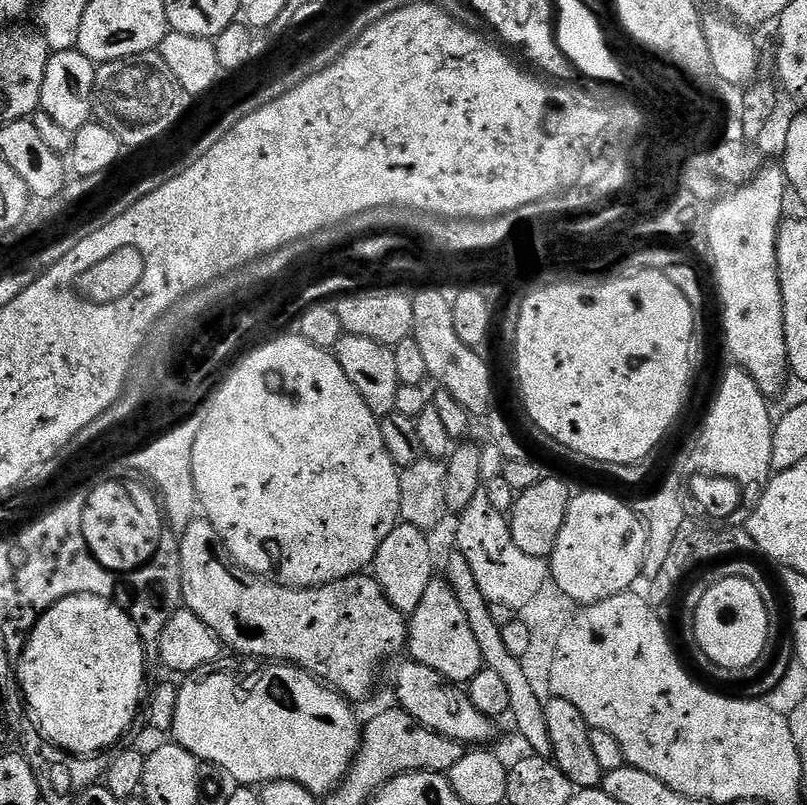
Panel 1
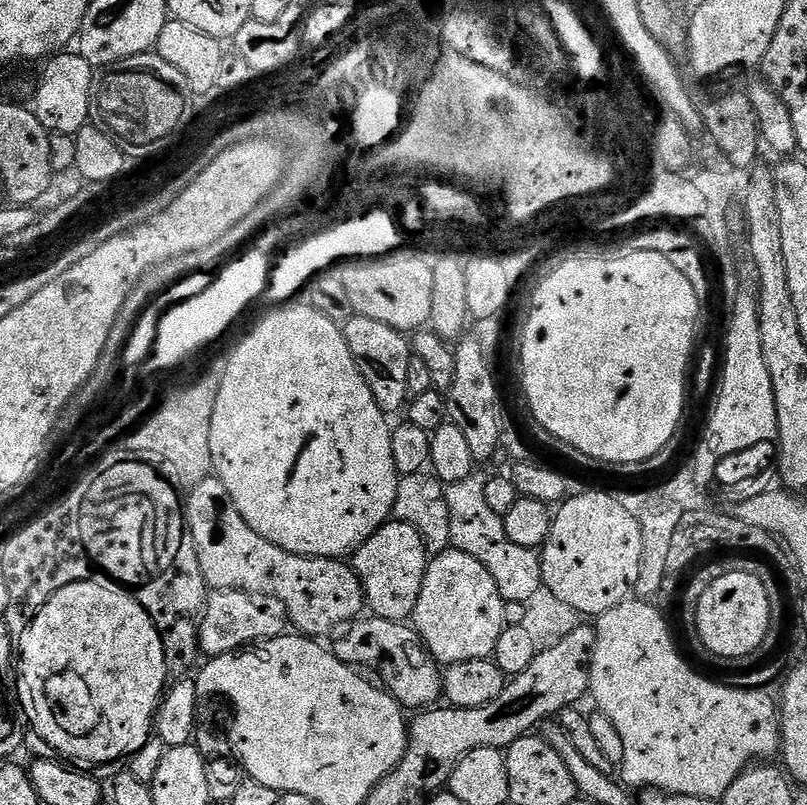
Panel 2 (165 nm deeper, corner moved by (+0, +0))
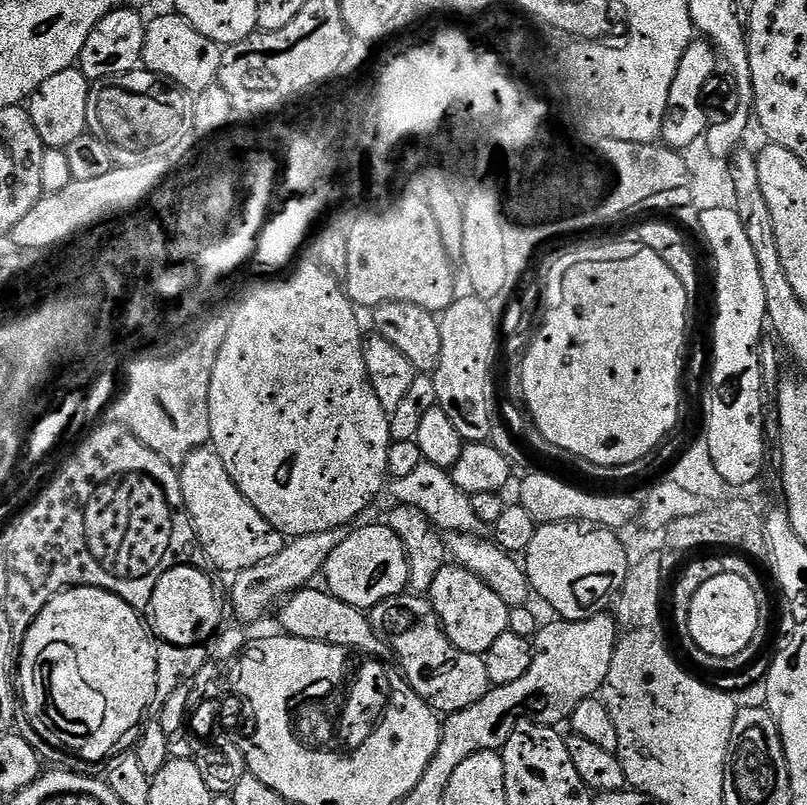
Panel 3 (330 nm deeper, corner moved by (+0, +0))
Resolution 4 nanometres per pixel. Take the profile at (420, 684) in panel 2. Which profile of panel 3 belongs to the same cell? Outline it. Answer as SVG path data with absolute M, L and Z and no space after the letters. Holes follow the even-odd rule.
M316 586L301 588L299 592L283 601L279 612L280 620L284 623L283 631L289 636L297 636L303 640L317 640L348 650L359 650L364 654L385 651L386 645L374 634L367 615L361 609L342 603L327 590L319 592Z

